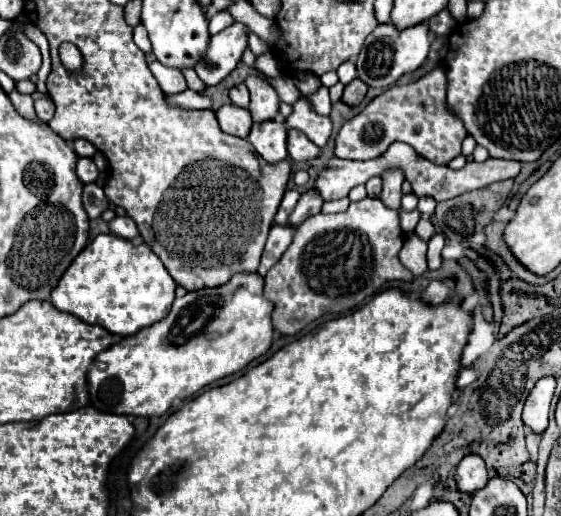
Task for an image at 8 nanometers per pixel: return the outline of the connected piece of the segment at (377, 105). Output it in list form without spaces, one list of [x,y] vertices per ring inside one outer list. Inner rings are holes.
[[[439,66],[433,72],[429,72],[427,76],[423,76],[419,82],[415,84],[407,84],[407,86],[393,86],[389,90],[385,90],[381,96],[373,98],[365,110],[361,114],[357,114],[355,118],[351,118],[349,122],[343,124],[343,128],[339,130],[337,138],[335,138],[335,156],[337,158],[347,158],[347,160],[373,160],[379,158],[387,152],[387,148],[393,142],[405,142],[411,148],[415,148],[415,152],[439,166],[449,164],[455,156],[461,154],[461,142],[467,136],[463,124],[457,124],[455,116],[451,116],[447,112],[445,106],[445,70]]]

